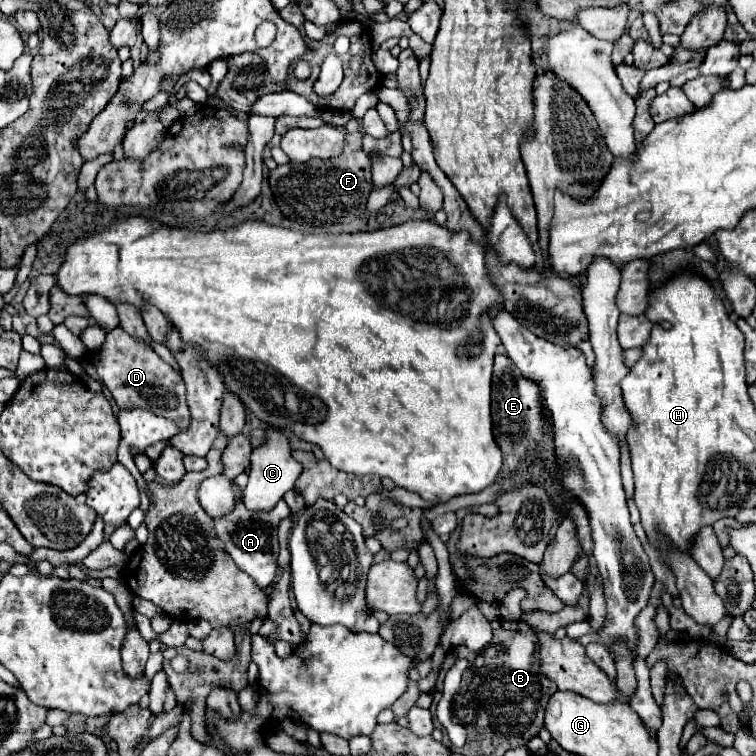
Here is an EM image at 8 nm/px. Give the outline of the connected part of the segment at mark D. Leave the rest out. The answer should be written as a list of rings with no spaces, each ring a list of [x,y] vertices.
[[[121,327],[107,333],[107,341],[97,357],[93,357],[101,383],[111,391],[119,409],[147,409],[155,415],[167,417],[181,425],[181,431],[189,427],[189,407],[185,403],[185,383],[181,375],[167,365],[149,345],[141,345],[135,337],[129,337]]]

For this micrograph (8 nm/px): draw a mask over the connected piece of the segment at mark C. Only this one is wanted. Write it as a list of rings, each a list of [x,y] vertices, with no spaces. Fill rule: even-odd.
[[[267,431],[267,443],[253,449],[251,455],[251,469],[249,469],[249,483],[243,491],[243,503],[251,513],[261,513],[261,511],[271,511],[273,505],[279,503],[279,499],[283,499],[283,495],[287,491],[291,491],[295,487],[297,477],[301,475],[301,463],[297,463],[291,457],[291,449],[289,449],[289,441],[281,431]]]

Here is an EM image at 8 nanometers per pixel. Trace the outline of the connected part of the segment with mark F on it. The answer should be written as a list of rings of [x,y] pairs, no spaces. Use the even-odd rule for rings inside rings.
[[[349,133],[349,149],[343,149],[341,157],[329,161],[319,161],[313,167],[291,167],[291,163],[281,165],[269,171],[269,185],[275,195],[275,201],[281,213],[301,225],[325,227],[335,223],[351,223],[361,217],[367,205],[367,197],[373,189],[371,181],[371,157],[369,153],[381,153],[389,157],[401,157],[401,133],[391,133],[385,139],[373,139],[371,135],[363,137],[361,133]],[[365,149],[365,151],[363,151]],[[367,153],[367,155],[365,155]]]

